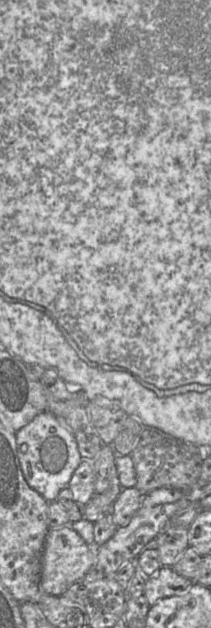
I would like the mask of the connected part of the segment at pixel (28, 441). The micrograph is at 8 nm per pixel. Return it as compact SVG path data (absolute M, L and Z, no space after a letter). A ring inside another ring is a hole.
M49 411L35 416L16 433L18 459L28 485L48 502L56 501L59 492L68 487L73 473L83 460L71 428Z

